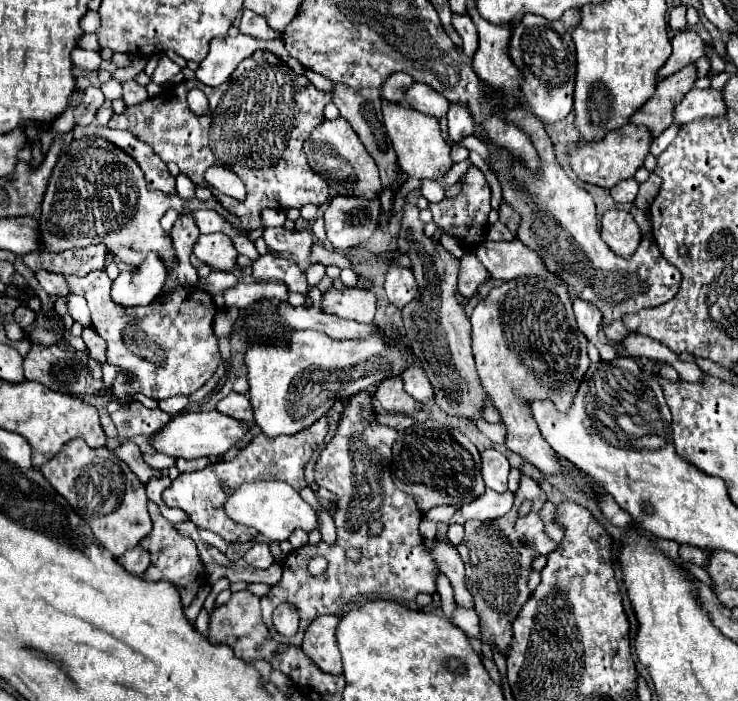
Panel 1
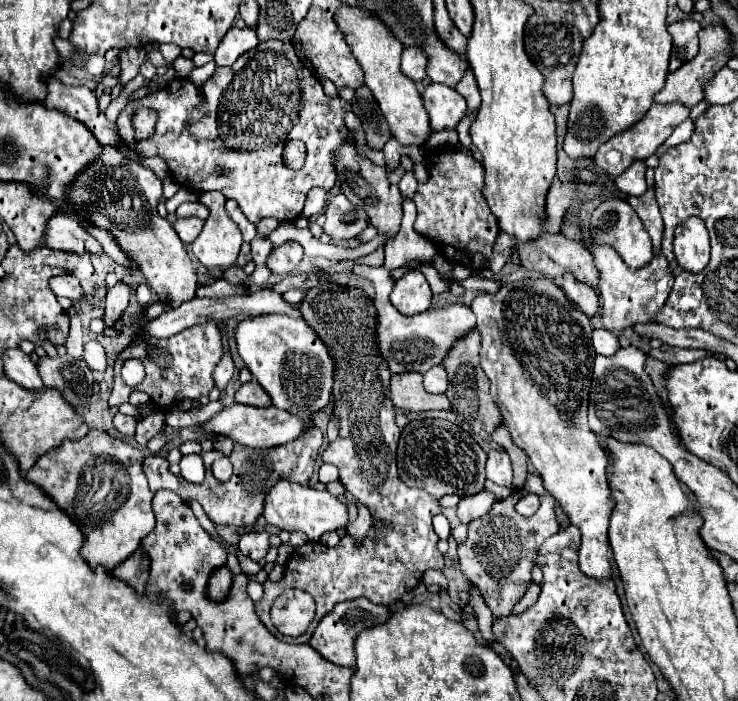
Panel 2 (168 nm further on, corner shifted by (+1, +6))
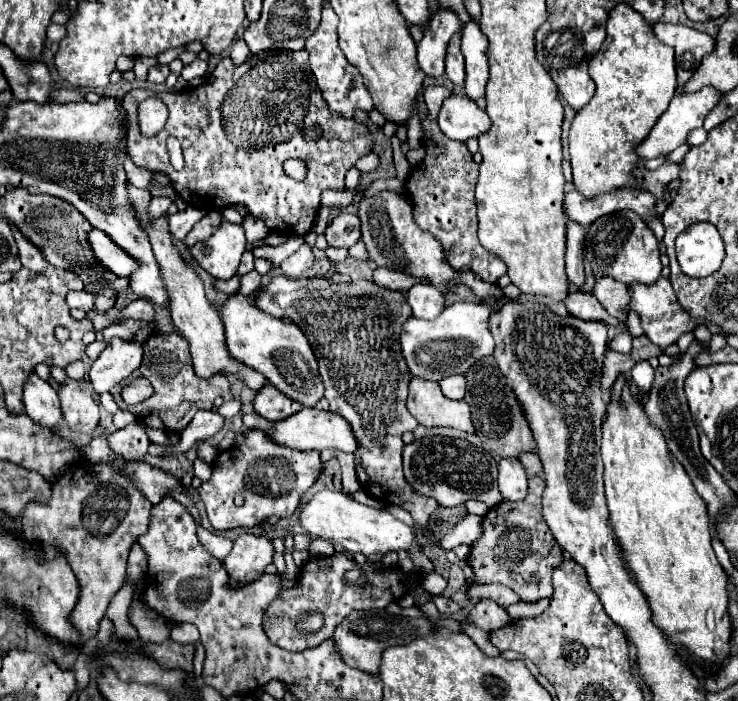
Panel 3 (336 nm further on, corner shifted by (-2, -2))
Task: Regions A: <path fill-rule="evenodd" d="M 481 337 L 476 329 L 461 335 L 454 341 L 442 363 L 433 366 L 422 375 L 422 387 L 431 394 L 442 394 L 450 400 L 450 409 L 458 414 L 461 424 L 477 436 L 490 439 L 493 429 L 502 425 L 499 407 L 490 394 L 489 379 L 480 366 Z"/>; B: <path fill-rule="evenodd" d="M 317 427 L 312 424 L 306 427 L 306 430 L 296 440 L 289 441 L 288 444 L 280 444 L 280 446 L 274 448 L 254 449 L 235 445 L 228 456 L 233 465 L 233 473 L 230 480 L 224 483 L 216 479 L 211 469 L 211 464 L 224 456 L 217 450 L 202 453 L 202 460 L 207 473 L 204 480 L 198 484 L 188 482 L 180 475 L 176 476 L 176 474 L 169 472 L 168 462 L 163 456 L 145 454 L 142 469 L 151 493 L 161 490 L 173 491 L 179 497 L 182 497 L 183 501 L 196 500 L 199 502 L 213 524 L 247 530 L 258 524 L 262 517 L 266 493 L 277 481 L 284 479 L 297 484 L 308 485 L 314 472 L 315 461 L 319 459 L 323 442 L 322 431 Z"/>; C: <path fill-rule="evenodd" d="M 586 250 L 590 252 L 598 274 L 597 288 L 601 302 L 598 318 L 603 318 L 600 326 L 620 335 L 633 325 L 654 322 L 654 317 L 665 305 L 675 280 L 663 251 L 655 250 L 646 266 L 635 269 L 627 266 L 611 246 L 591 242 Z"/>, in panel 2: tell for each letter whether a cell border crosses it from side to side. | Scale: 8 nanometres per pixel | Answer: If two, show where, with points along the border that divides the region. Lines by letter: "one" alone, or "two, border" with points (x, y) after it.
A: two, border (441, 365), (448, 379), (448, 385), (444, 392)
B: one
C: one

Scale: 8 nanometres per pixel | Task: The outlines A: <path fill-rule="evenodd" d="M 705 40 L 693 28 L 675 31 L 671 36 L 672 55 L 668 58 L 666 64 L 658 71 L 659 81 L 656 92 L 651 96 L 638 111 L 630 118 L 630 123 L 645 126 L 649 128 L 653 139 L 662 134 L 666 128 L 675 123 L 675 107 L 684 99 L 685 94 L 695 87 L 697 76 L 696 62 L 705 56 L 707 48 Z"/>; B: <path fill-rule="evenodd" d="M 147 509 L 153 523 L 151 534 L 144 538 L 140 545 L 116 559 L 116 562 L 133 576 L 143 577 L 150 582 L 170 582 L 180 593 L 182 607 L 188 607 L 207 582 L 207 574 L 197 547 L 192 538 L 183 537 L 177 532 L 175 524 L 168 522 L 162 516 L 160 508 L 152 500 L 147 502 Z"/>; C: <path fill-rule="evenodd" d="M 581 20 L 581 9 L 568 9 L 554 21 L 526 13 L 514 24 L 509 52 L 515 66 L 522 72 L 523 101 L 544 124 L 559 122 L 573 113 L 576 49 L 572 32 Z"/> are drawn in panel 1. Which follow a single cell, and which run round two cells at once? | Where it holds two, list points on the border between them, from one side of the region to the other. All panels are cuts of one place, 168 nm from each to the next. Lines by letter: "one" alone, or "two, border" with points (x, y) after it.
A: two, border (693, 63), (676, 71), (659, 79)
B: two, border (138, 545), (141, 545), (150, 555), (150, 563), (142, 574), (143, 576)
C: one

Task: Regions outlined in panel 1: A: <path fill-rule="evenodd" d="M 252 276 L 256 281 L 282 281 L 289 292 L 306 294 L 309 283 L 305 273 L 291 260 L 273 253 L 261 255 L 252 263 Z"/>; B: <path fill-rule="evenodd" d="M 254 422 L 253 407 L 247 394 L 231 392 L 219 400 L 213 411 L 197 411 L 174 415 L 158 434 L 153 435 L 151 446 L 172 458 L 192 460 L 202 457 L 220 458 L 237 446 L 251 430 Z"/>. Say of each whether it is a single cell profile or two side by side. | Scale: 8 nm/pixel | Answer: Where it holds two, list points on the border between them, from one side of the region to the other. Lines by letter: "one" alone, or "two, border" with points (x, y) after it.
A: one
B: two, border (215, 409), (233, 416), (251, 424)

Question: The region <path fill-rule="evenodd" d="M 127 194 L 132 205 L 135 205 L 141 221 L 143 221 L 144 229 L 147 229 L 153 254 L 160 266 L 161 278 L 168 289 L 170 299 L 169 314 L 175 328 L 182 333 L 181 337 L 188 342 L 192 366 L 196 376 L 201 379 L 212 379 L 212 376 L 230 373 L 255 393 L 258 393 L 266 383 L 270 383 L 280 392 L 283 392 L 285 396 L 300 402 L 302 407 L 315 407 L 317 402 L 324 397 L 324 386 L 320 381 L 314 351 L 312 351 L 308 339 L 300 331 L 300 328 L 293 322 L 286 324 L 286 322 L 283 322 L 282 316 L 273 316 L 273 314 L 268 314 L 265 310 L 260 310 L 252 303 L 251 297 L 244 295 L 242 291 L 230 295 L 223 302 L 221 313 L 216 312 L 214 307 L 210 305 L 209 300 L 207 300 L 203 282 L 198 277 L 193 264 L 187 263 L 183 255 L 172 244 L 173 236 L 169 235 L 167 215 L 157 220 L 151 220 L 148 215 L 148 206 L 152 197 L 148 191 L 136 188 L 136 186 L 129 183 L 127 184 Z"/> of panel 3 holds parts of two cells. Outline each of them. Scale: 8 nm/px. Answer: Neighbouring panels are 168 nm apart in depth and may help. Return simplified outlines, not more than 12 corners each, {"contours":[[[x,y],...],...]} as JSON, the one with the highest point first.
{"contours":[[[127,184],[147,229],[169,314],[201,379],[230,373],[258,393],[266,378],[231,356],[222,317],[193,264],[172,244],[167,215]],[[242,291],[220,313],[233,358],[313,408],[314,351]]]}

